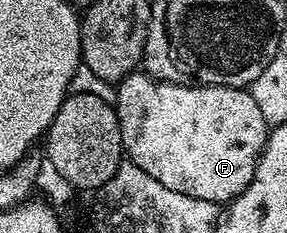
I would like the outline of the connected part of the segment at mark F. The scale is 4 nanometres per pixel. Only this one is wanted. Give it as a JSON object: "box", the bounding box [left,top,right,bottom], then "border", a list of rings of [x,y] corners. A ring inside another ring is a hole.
{"box":[116,73,271,205],"border":[[[134,73],[116,84],[116,97],[124,154],[128,162],[139,165],[143,173],[151,173],[155,181],[167,185],[167,189],[175,189],[175,193],[187,193],[218,205],[232,203],[235,196],[247,189],[271,130],[255,105],[255,97],[251,97],[247,89],[163,83],[152,75]]]}

